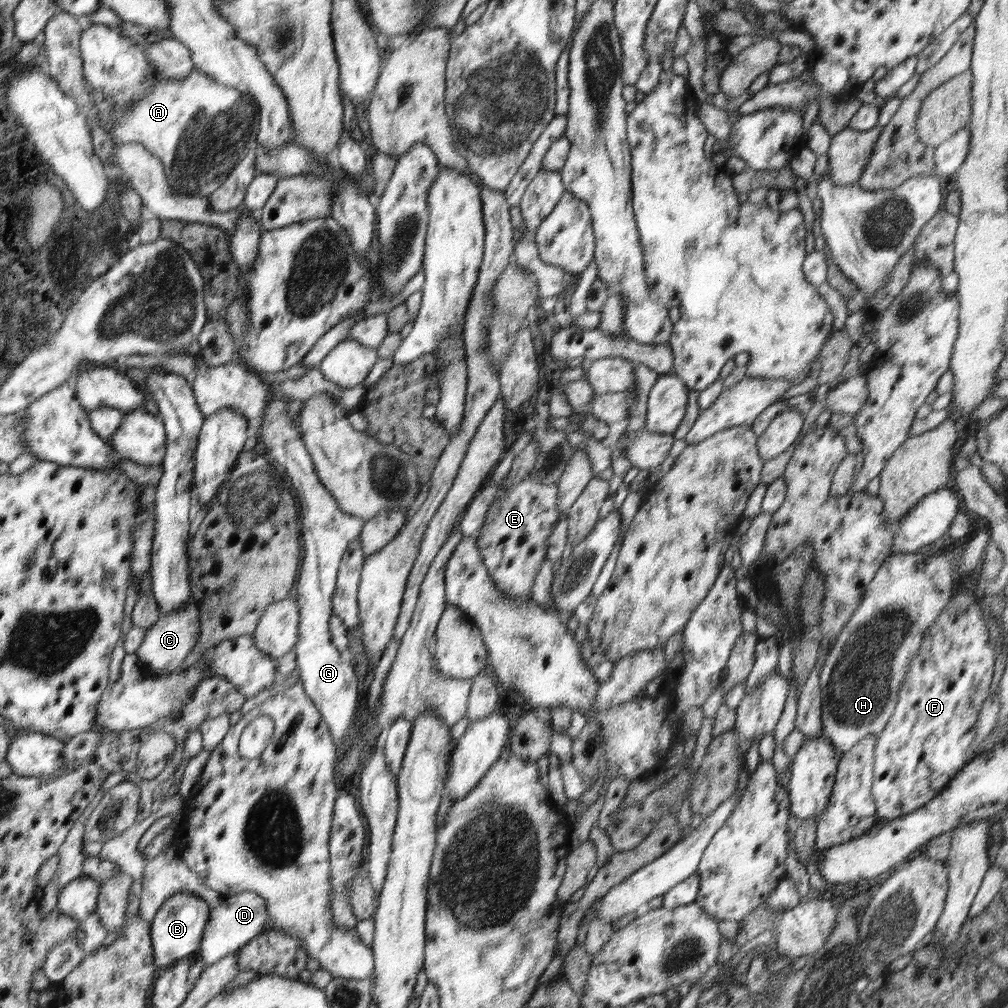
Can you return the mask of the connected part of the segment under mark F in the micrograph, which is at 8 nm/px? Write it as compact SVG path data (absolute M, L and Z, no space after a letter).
M954 592L948 606L944 608L943 612L938 615L938 618L926 629L928 629L928 632L924 635L924 642L923 645L920 646L920 652L912 662L909 662L907 673L901 682L900 690L898 691L899 700L896 703L894 712L890 720L886 722L886 727L884 727L882 733L876 737L873 766L874 778L871 786L871 793L877 808L876 814L879 816L876 822L876 828L882 828L885 822L911 813L914 810L918 810L921 806L924 806L928 801L938 796L958 772L968 764L972 758L970 757L971 755L968 754L968 749L970 748L970 744L974 742L974 738L976 738L975 724L977 723L982 703L988 698L989 689L990 686L992 686L992 675L994 674L994 662L998 656L998 647L996 642L988 640L989 636L985 623L985 616L981 608L978 607L977 598L970 596L970 593Z

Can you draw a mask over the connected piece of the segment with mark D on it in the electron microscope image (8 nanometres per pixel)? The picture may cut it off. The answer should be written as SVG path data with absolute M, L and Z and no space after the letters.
M243 892L224 898L222 903L211 910L210 921L203 933L203 942L197 954L204 966L213 966L220 959L242 949L250 940L258 937L264 927L270 925L267 904L258 893Z

